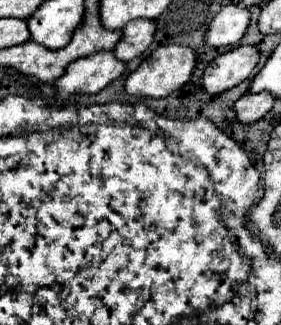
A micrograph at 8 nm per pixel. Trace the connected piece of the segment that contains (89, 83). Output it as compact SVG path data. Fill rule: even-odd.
M100 50L72 62L54 86L60 98L68 98L70 94L96 94L120 78L124 70L126 64L120 62L112 50Z

